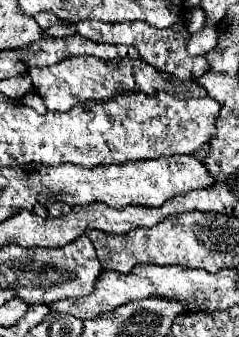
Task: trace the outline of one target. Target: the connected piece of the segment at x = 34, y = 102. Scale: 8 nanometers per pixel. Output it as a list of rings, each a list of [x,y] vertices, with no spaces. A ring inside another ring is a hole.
[[[29,92],[29,94],[25,94],[23,98],[21,98],[21,102],[25,104],[25,106],[29,106],[29,108],[33,108],[35,112],[39,112],[39,114],[45,114],[47,112],[47,108],[45,108],[45,104],[43,104],[43,100],[35,94],[35,92]]]

